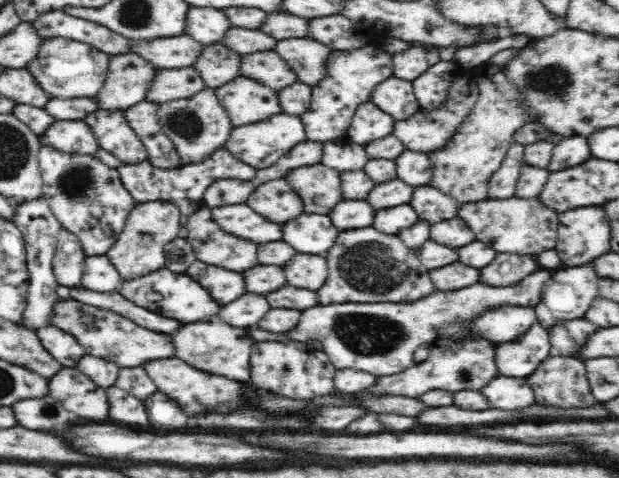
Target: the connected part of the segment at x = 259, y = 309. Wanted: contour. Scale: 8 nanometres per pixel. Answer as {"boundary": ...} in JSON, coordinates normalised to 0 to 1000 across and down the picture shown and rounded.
{"boundary":[[[399,613],[389,626],[357,642],[354,663],[376,684],[405,684],[405,680],[415,680],[435,646],[438,642],[425,617]]]}

